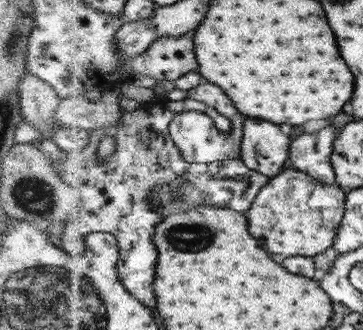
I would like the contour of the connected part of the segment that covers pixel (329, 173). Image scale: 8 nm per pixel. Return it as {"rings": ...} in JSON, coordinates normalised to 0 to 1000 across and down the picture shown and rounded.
{"rings":[[[898,382],[865,406],[837,406],[804,436],[804,497],[832,521],[865,527],[882,552],[920,558],[920,515],[909,497],[920,388]]]}

